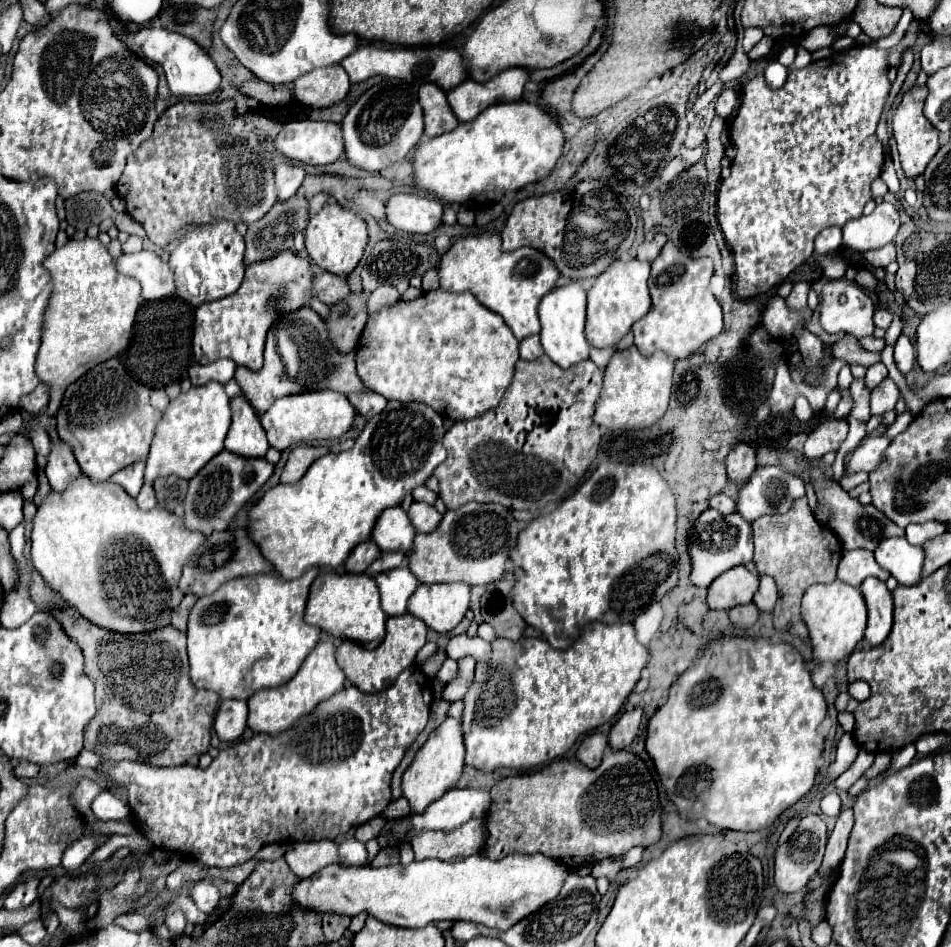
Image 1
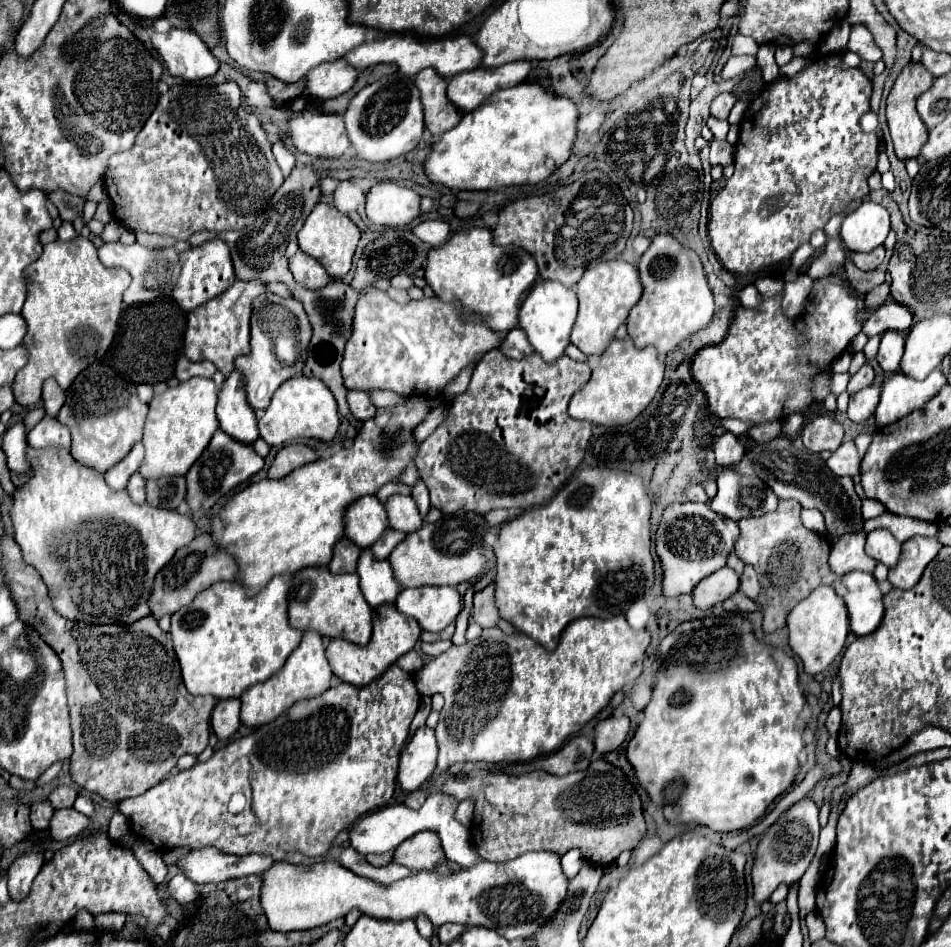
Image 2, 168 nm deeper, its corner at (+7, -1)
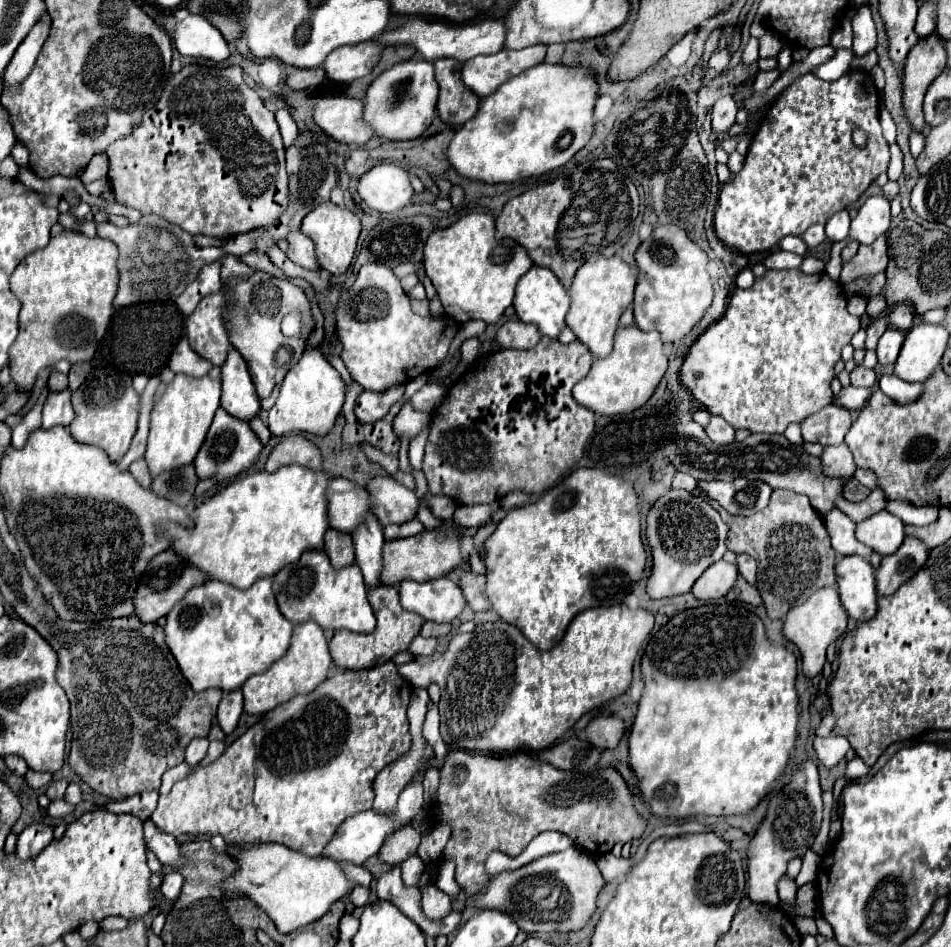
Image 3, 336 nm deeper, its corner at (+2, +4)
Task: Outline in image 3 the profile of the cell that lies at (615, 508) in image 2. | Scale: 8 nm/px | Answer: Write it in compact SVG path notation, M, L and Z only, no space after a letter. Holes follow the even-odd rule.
M577 468L563 482L559 482L557 486L547 490L537 502L509 510L509 514L497 524L497 530L485 540L485 556L483 556L483 564L487 568L485 596L491 604L491 610L497 612L503 622L519 628L525 634L525 638L533 642L535 648L551 650L557 642L561 642L561 638L563 638L569 622L575 618L575 614L579 614L581 610L593 608L593 606L611 606L611 604L623 602L623 598L629 594L629 586L641 578L645 560L647 560L647 554L645 554L645 548L641 542L641 520L639 520L639 506L637 506L637 494L633 490L633 484L625 482L617 476L605 474L603 470L597 470L597 468Z

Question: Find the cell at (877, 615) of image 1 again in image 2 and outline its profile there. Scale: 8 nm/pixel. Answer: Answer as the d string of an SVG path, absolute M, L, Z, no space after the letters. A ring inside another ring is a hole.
M848 573L848 577L840 577L836 591L848 605L850 629L856 637L866 637L880 627L884 601L872 573Z

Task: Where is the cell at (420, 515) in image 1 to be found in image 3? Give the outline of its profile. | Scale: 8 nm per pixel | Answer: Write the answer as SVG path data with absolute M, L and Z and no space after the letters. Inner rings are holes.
M375 476L365 484L371 500L371 512L381 526L403 524L415 518L419 500L413 490L399 484L393 476Z

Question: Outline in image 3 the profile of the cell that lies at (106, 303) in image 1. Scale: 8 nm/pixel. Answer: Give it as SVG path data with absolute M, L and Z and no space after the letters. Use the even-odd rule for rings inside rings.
M63 230L61 234L53 236L43 250L31 252L19 264L19 268L11 274L11 290L21 302L19 336L9 348L9 368L17 388L31 390L39 370L53 366L59 360L77 364L93 358L97 344L113 316L113 296L117 292L117 282L117 246L111 240L103 240L99 236L87 238L85 234L71 230Z

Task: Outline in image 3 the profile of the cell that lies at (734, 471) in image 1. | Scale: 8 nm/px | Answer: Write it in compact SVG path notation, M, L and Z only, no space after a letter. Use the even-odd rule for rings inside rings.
M711 416L709 424L705 426L705 432L715 444L729 444L735 440L733 426L729 426L721 416Z

